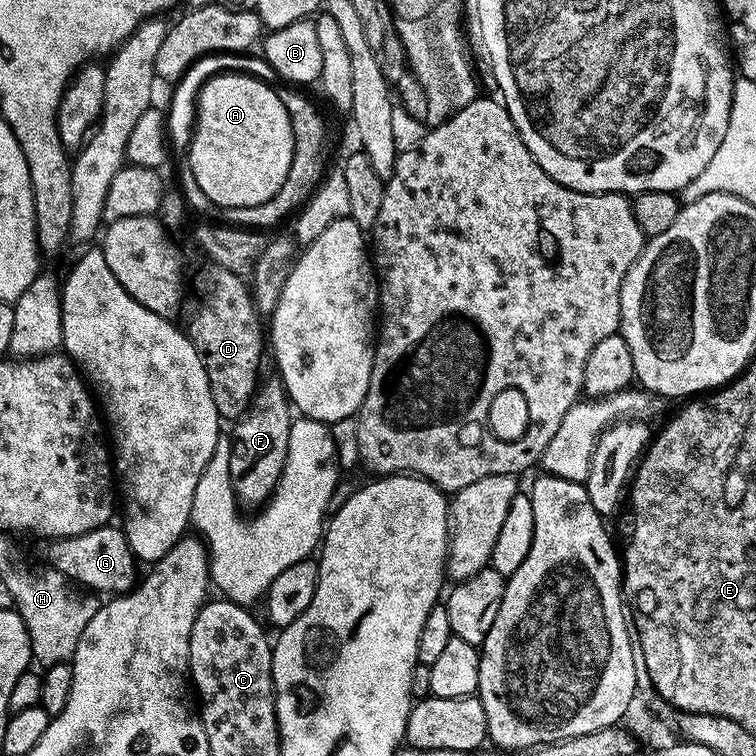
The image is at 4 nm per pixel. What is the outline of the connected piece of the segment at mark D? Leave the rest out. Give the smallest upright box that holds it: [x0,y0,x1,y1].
[186,263,266,418]

